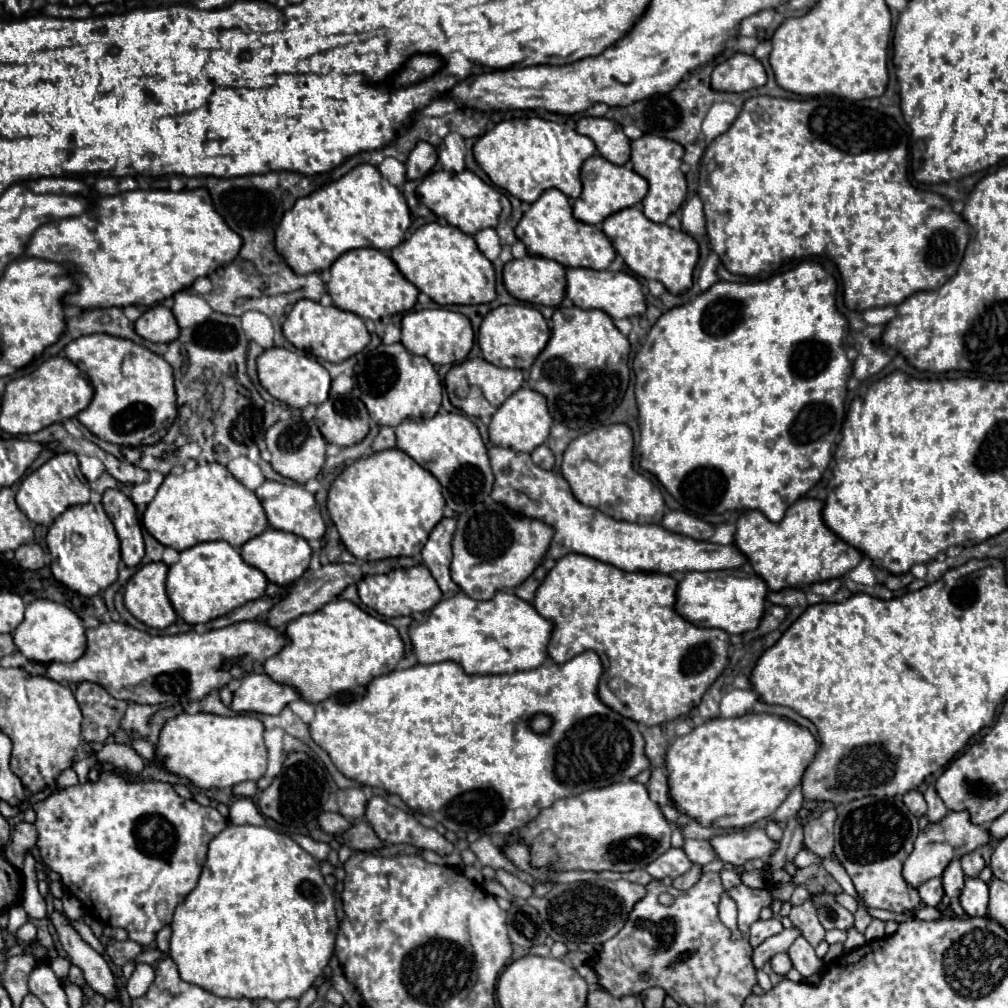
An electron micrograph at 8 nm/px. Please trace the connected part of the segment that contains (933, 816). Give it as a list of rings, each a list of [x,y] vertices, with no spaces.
[[[930,784],[928,786],[928,790],[924,792],[924,798],[926,798],[926,802],[928,802],[928,820],[930,822],[938,822],[938,820],[942,820],[944,816],[946,816],[946,812],[948,812],[948,808],[944,806],[944,802],[940,800],[940,796],[936,794],[936,790],[934,790],[934,786]]]

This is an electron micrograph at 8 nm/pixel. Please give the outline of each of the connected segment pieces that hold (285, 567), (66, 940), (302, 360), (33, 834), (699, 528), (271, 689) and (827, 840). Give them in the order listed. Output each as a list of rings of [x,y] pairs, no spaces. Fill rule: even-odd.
[[[268,528],[266,532],[262,532],[260,536],[248,540],[242,548],[240,554],[244,558],[244,562],[248,562],[250,566],[258,568],[264,572],[264,576],[278,586],[288,586],[292,582],[296,582],[308,568],[310,558],[312,558],[312,548],[308,546],[308,542],[296,534],[290,532],[282,532],[282,530],[274,530]]]
[[[54,912],[52,922],[60,934],[62,948],[66,950],[70,962],[78,966],[84,974],[86,984],[106,1000],[118,1000],[118,988],[116,988],[116,978],[102,954],[98,954],[94,948],[90,948],[78,932],[72,928],[68,918],[60,912]]]
[[[272,346],[258,356],[256,370],[258,370],[258,380],[260,380],[262,388],[266,388],[276,400],[280,400],[292,408],[304,408],[308,404],[322,404],[328,398],[332,378],[328,374],[328,370],[322,364],[318,364],[314,358],[300,356],[286,348]]]
[[[20,822],[20,824],[14,828],[12,842],[6,844],[6,848],[4,848],[6,860],[8,860],[12,866],[22,868],[24,856],[36,846],[36,840],[38,840],[38,830],[36,830],[36,826],[34,826],[34,824],[28,824],[28,822]]]
[[[680,510],[668,512],[662,520],[662,526],[674,534],[682,534],[692,540],[710,540],[714,534],[714,528],[710,524]]]
[[[246,674],[240,688],[234,692],[230,708],[234,712],[280,714],[284,706],[300,700],[300,694],[286,684],[274,682],[268,674]]]
[[[830,808],[804,826],[804,844],[820,858],[830,858],[834,854],[832,852],[834,850],[834,836],[832,836],[834,820],[836,820],[836,810]]]

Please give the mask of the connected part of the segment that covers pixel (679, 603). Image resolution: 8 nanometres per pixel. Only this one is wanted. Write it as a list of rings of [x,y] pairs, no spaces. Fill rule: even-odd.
[[[742,570],[716,572],[686,572],[676,588],[676,612],[698,628],[720,628],[732,634],[756,630],[764,612],[766,584],[756,574]]]

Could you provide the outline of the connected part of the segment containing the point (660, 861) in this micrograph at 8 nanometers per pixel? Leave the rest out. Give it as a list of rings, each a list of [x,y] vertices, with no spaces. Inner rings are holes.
[[[670,848],[664,856],[656,858],[652,864],[648,864],[646,872],[650,876],[654,876],[656,880],[662,880],[666,876],[670,878],[678,878],[682,874],[686,874],[692,868],[692,862],[688,860],[688,856],[684,854],[682,848]]]

